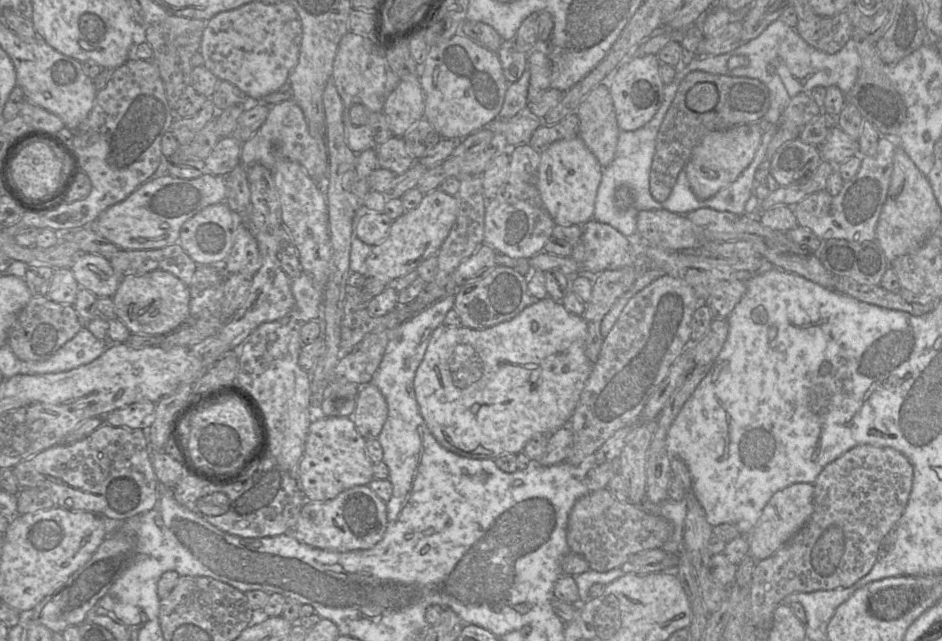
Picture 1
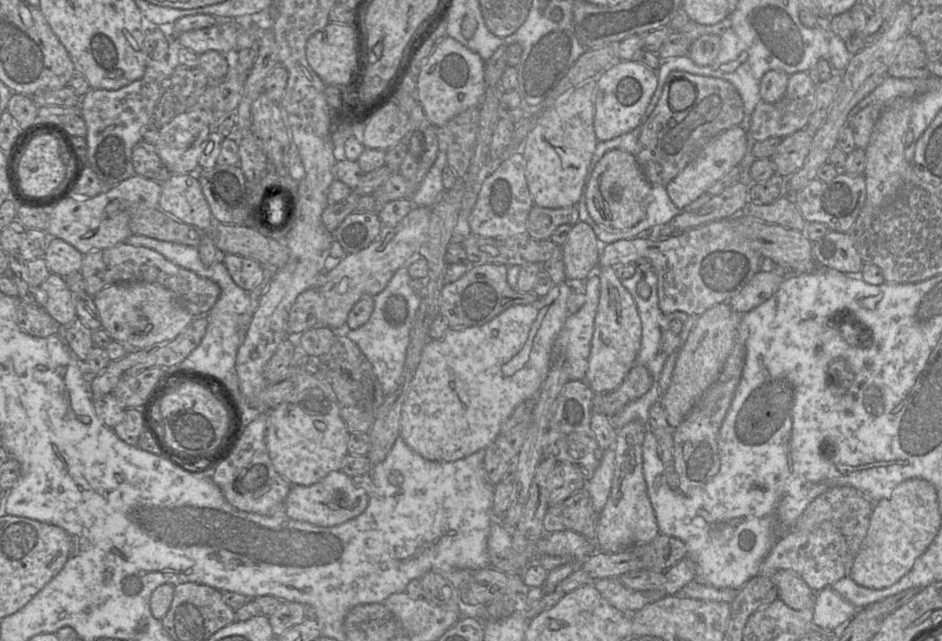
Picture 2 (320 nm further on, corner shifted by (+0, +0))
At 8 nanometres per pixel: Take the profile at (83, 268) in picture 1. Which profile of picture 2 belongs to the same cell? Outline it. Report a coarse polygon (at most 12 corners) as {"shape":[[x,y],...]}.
{"shape":[[50,237],[45,255],[51,273],[80,271],[84,255]]}

